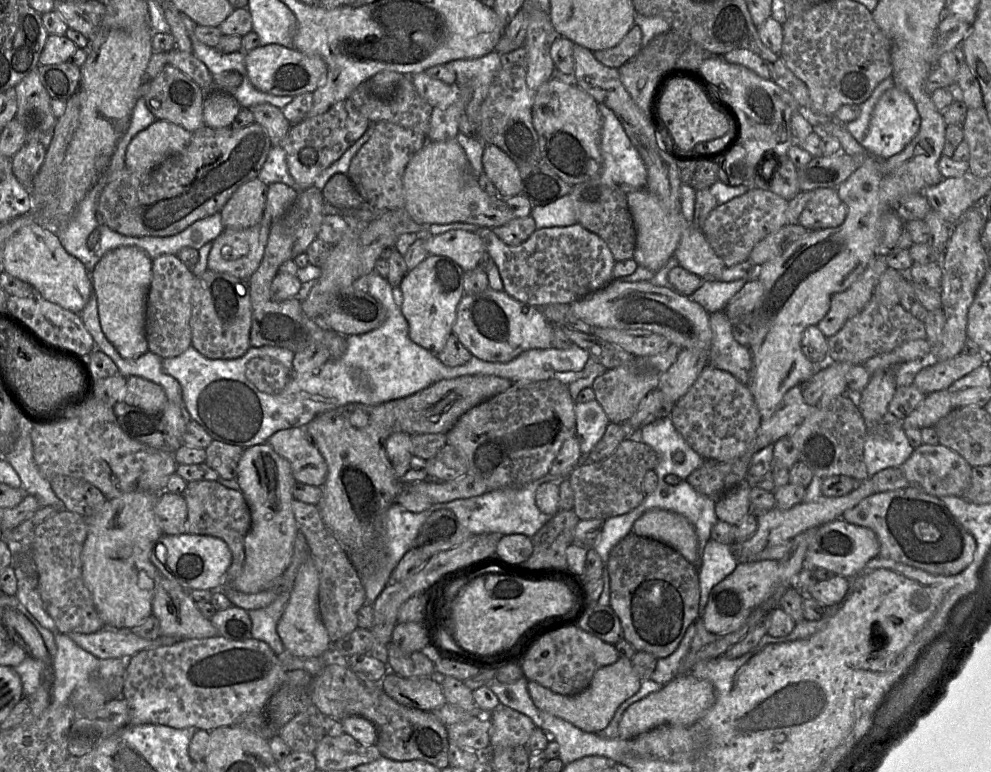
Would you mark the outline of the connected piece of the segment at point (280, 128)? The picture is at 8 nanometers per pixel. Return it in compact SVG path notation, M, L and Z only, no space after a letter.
M268 103L254 105L250 109L255 123L266 131L272 146L281 146L292 125L283 115L282 109Z

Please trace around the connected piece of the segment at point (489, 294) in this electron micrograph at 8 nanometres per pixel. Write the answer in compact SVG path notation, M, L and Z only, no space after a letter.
M488 287L484 291L464 295L460 300L452 334L475 356L488 362L508 362L529 349L547 349L552 347L553 324L543 315L541 308L520 302L505 291L496 291Z

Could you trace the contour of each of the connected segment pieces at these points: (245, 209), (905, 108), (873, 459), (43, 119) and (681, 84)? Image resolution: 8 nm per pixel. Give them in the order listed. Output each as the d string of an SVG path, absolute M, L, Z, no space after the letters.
M259 179L241 185L220 211L225 229L245 229L262 220L268 185Z
M895 85L883 93L876 103L864 140L860 143L872 156L889 158L901 152L915 137L921 119L911 96Z
M886 413L879 423L870 424L864 447L864 461L869 476L902 465L913 454L903 429L903 421Z
M38 71L26 76L16 87L17 118L26 130L26 142L50 145L57 122L51 107L52 97L41 82Z
M689 79L671 80L661 99L659 109L676 145L685 152L697 152L699 150L695 147L699 143L725 136L734 129L734 123L714 105L707 91Z

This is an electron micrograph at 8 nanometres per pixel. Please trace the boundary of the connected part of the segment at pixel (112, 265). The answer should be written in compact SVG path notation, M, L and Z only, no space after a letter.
M123 246L105 253L91 270L102 331L123 357L135 359L147 351L145 311L152 280L152 260L135 246Z

